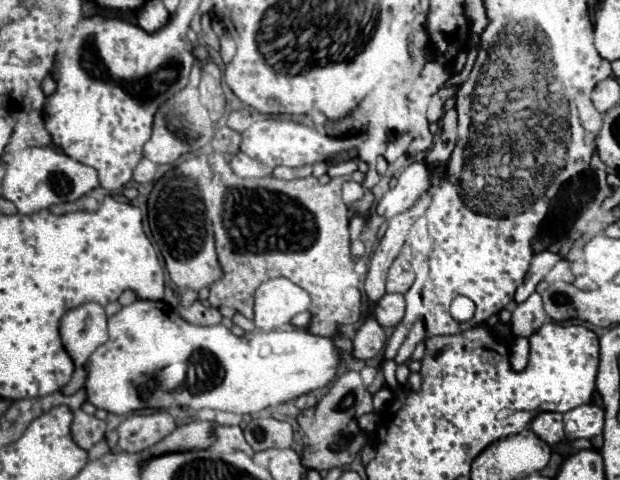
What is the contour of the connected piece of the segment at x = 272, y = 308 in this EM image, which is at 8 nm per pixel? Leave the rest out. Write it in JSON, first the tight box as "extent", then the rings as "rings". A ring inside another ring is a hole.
{"extent":[252,278,310,332],"rings":[[[272,278],[272,280],[266,280],[264,284],[260,284],[258,288],[256,288],[256,292],[254,292],[254,306],[252,309],[252,322],[254,322],[254,326],[256,326],[256,330],[254,332],[269,332],[269,330],[294,330],[296,327],[291,324],[292,318],[296,316],[296,314],[300,314],[300,312],[304,312],[304,310],[308,310],[310,308],[310,296],[308,296],[308,292],[304,290],[304,288],[300,288],[300,286],[296,286],[294,282],[290,282],[288,278]]]}

